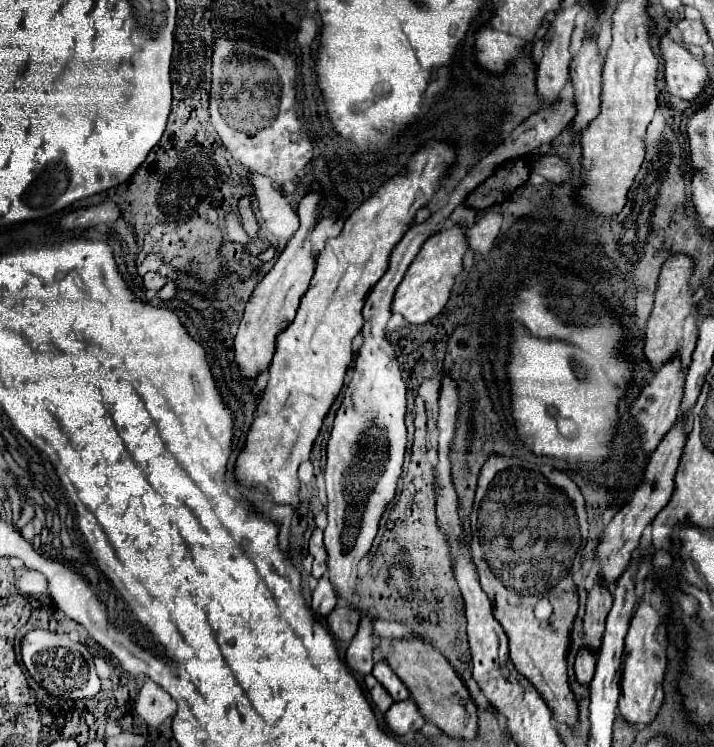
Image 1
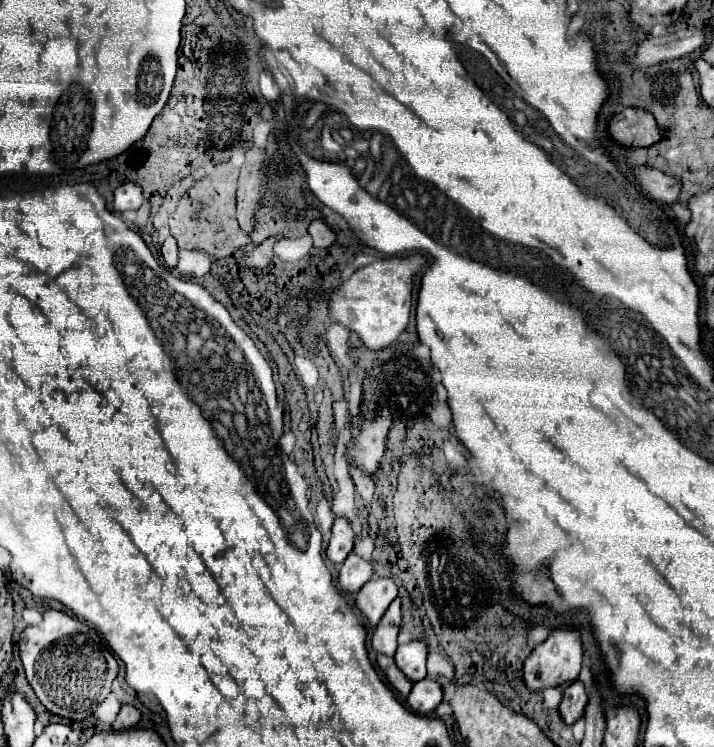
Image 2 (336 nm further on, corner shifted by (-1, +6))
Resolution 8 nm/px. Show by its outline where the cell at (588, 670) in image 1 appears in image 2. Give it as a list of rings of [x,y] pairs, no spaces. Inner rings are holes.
[[[577,679],[573,681],[571,685],[565,687],[563,691],[563,701],[559,705],[559,711],[561,711],[561,717],[567,725],[573,725],[581,715],[583,715],[583,709],[585,709],[585,703],[587,703],[587,693],[585,693],[585,685]]]

